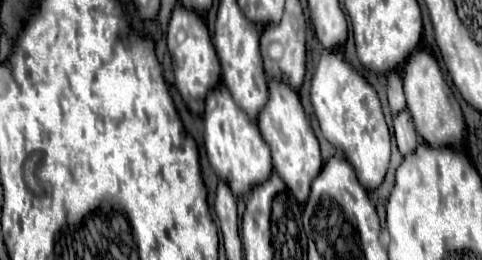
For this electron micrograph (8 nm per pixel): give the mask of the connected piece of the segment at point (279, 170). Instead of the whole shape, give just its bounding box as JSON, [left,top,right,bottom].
[258,80,322,202]

